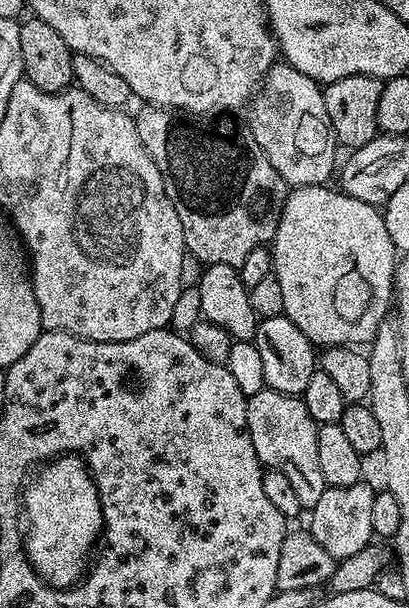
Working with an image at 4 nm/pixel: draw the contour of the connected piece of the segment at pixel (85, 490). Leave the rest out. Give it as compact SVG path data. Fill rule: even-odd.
M68 452L40 465L21 491L21 514L25 519L25 526L27 522L27 530L23 534L23 548L32 568L48 586L55 589L74 586L80 581L86 567L85 560L87 556L90 557L103 528L101 500L86 461Z

